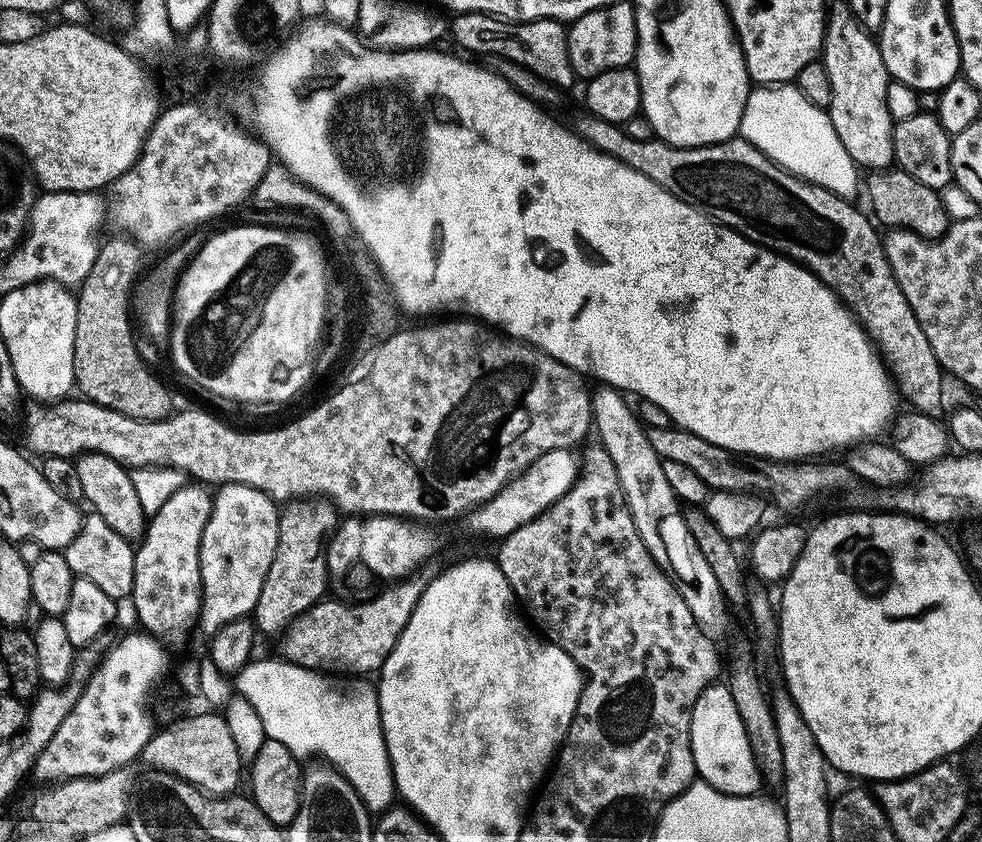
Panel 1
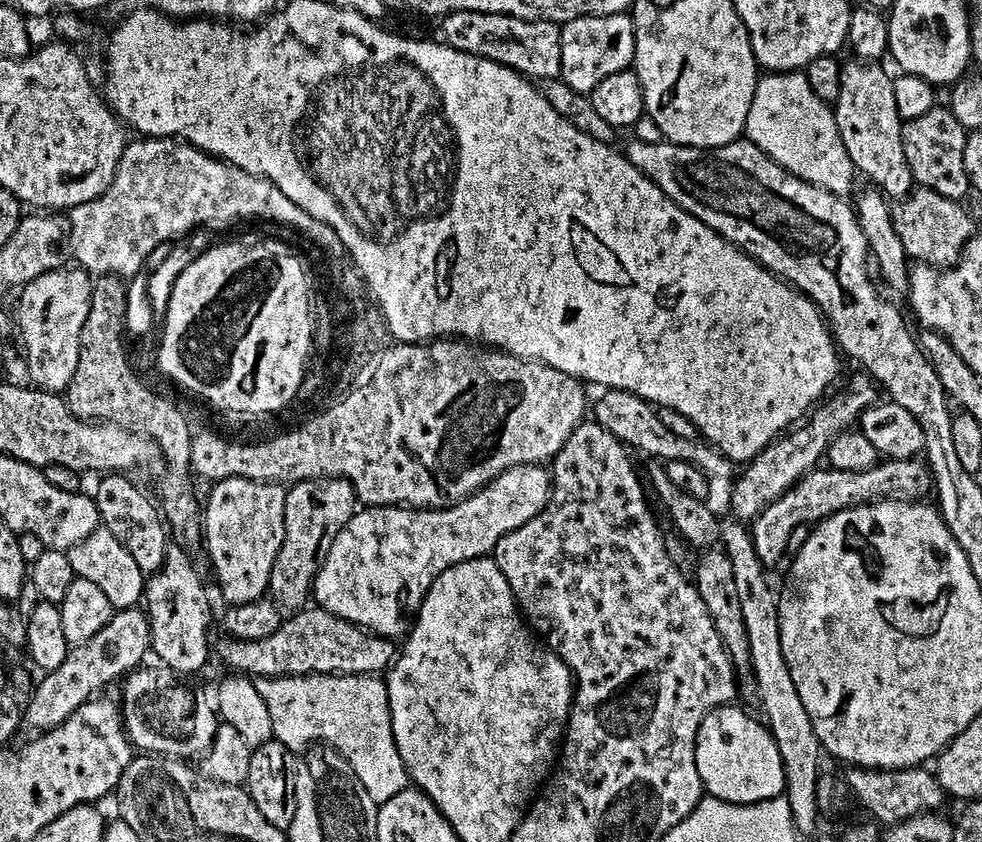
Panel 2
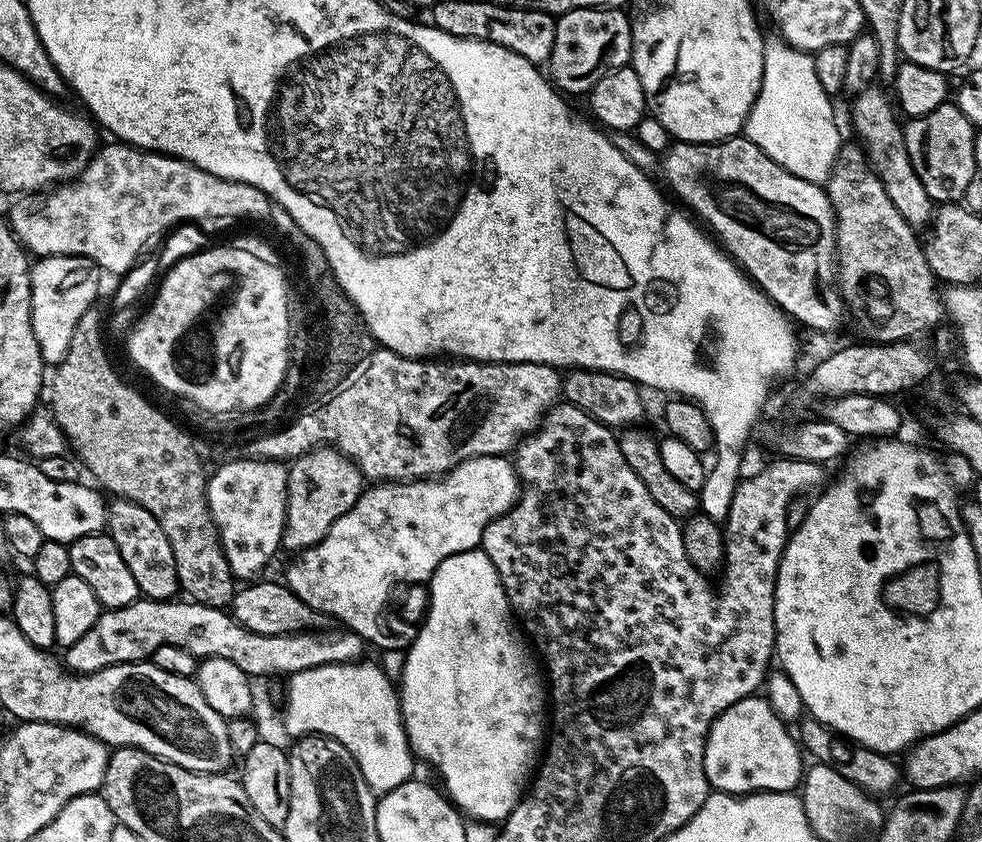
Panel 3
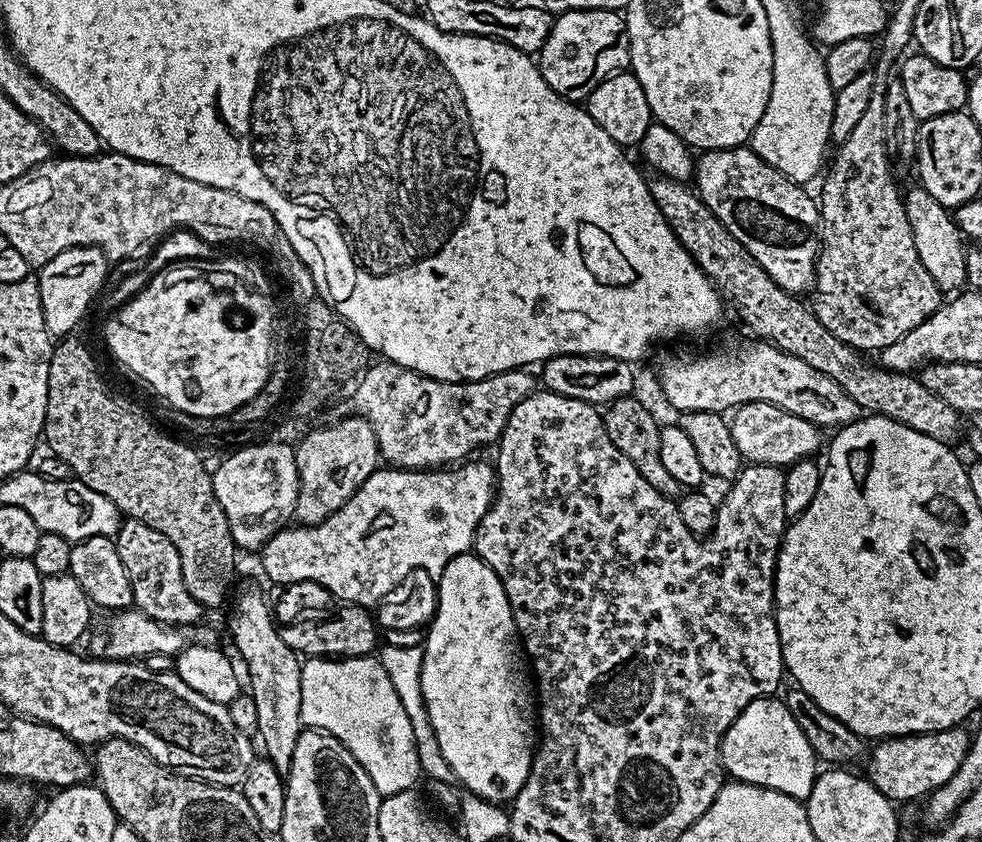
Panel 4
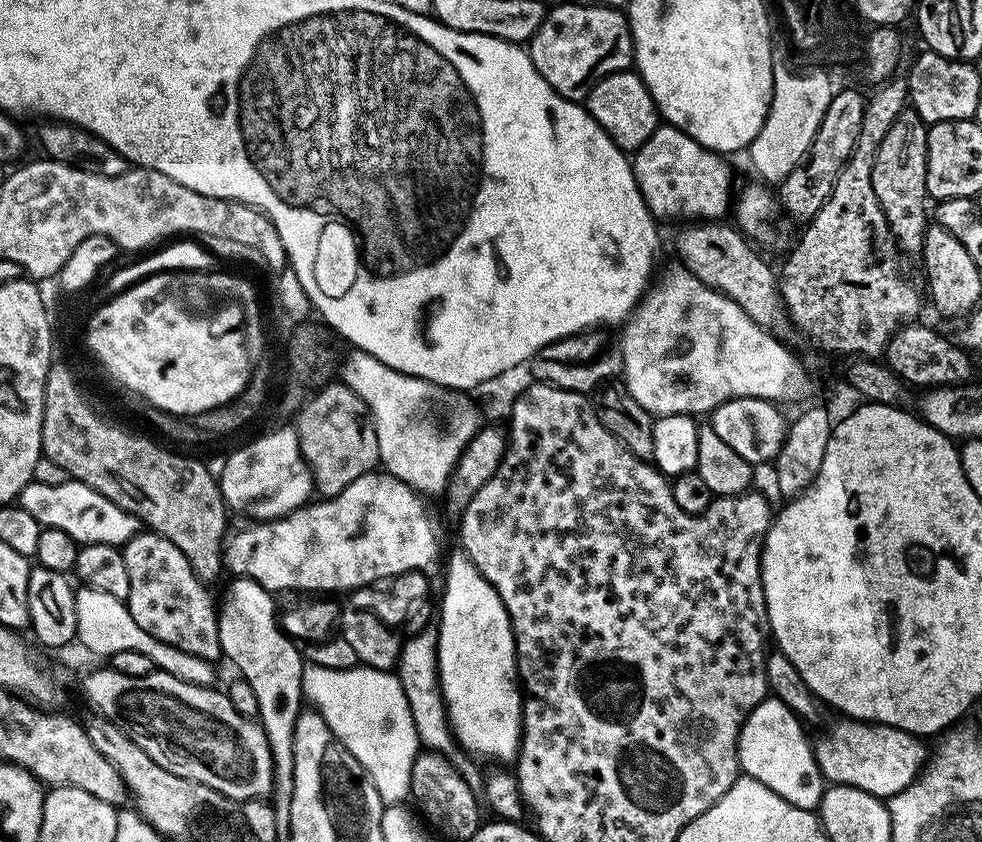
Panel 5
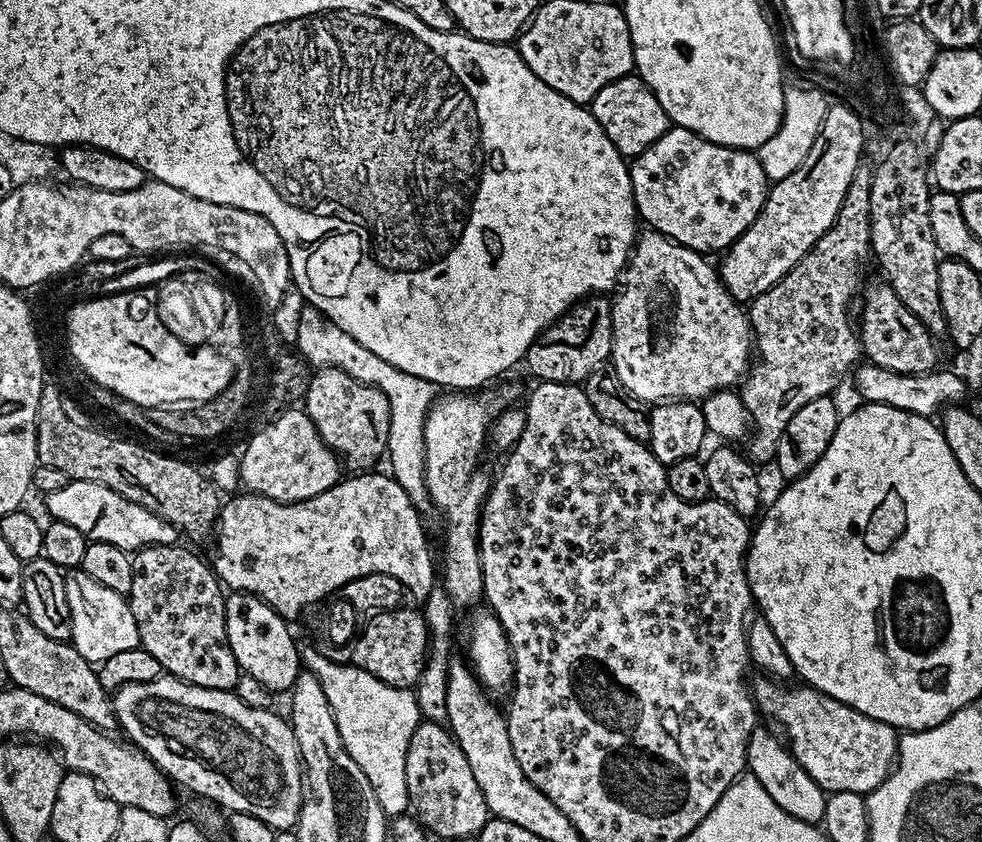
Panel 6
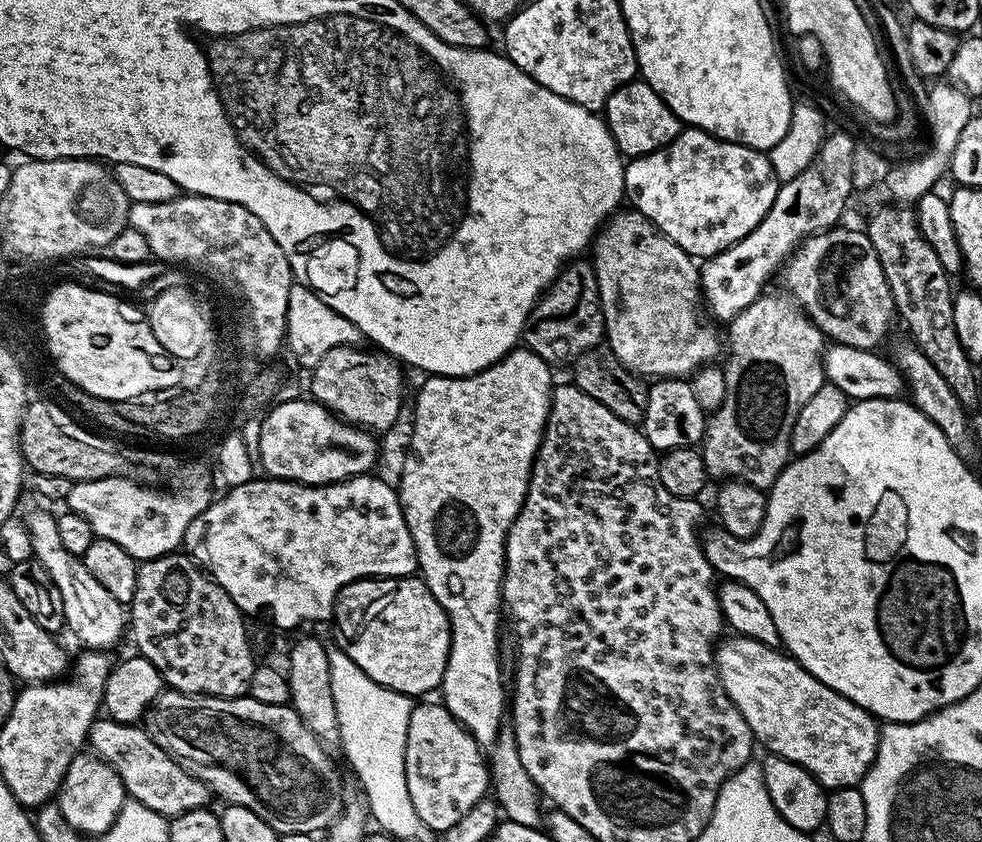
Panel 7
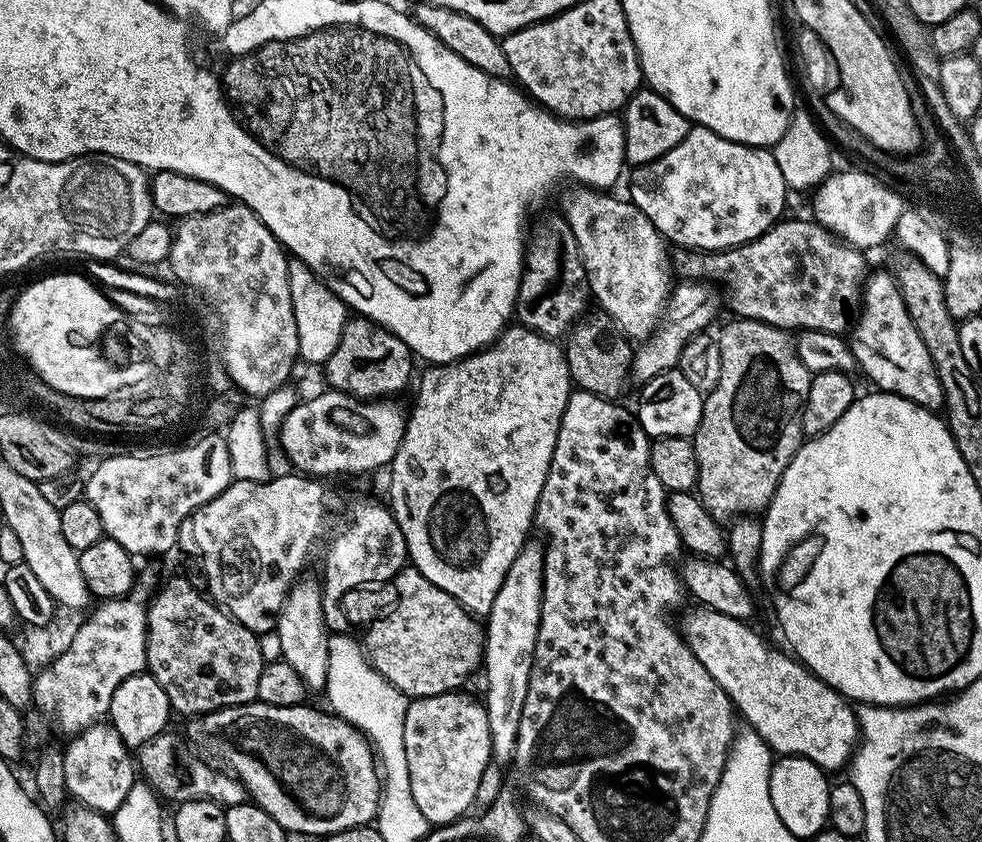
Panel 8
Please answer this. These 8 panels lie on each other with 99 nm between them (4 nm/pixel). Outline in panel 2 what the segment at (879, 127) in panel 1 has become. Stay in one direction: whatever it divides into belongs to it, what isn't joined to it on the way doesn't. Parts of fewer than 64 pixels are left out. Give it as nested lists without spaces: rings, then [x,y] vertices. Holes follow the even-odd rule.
[[[855,58],[849,59],[849,61],[849,64],[845,63],[843,67],[841,67],[840,73],[842,74],[842,90],[838,90],[838,98],[836,99],[836,103],[834,105],[836,129],[838,130],[838,134],[842,138],[842,146],[846,146],[846,154],[850,158],[853,169],[855,169],[855,171],[859,173],[859,175],[861,172],[862,175],[869,176],[869,178],[877,184],[873,185],[875,185],[875,187],[879,189],[879,191],[883,193],[885,197],[899,198],[902,196],[907,196],[914,187],[914,181],[912,179],[912,175],[910,174],[910,162],[906,162],[906,150],[902,150],[902,130],[900,129],[902,121],[898,114],[897,103],[894,100],[894,86],[892,84],[893,77],[887,76],[887,74],[885,74],[884,71],[881,70],[879,63],[865,62],[862,60],[857,60]]]

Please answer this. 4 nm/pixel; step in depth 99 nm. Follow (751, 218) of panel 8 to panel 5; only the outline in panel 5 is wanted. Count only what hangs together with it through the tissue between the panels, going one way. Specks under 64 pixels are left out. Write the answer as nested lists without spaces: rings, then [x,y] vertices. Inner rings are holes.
[[[664,122],[631,161],[636,185],[657,221],[723,221],[734,200],[732,168],[725,157],[694,142],[690,134]]]

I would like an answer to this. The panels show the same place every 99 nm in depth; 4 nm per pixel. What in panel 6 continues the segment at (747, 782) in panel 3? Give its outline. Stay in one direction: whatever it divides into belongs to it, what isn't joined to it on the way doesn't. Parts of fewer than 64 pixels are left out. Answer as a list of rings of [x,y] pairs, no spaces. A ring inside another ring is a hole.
[[[764,726],[757,727],[748,740],[748,758],[746,768],[756,781],[770,794],[770,798],[784,811],[790,814],[801,825],[819,825],[824,818],[826,793],[810,778],[810,774],[797,762],[787,747],[780,745],[776,736],[771,736]]]

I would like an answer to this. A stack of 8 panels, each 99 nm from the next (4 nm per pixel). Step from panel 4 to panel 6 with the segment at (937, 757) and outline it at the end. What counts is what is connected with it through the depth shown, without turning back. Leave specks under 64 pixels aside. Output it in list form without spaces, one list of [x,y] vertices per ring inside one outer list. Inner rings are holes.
[[[808,686],[803,690],[804,705],[788,712],[788,736],[792,739],[792,755],[825,793],[875,792],[888,779],[897,763],[897,729],[883,724],[880,720],[871,720],[849,704],[838,702],[816,688]]]

